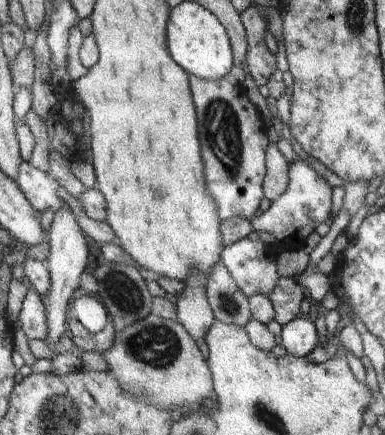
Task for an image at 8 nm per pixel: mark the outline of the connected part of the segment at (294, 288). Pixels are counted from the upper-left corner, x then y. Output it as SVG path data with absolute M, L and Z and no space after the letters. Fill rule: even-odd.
M280 277L270 293L270 303L275 310L275 319L281 325L288 324L300 314L299 306L306 298L297 279Z

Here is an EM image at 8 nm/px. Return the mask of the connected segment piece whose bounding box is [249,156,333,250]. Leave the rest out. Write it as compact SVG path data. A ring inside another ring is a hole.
M297 156L297 161L289 165L289 183L286 192L283 192L279 199L272 201L270 207L260 216L252 217L249 220L250 224L254 232L272 233L276 240L290 244L296 250L304 248L306 239L316 227L321 222L330 221L332 189L325 179Z

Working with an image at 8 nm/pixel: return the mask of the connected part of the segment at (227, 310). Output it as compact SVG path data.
M221 260L212 267L207 278L205 289L215 318L244 329L251 320L249 302Z

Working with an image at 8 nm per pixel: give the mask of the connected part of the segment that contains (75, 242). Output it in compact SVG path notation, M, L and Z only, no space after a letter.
M65 202L59 211L53 215L53 221L49 229L49 252L50 255L44 261L48 267L51 278L51 287L48 295L42 302L45 306L49 326L48 341L45 344L53 345L64 335L68 326L70 304L76 296L76 289L80 289L80 276L83 272L89 271L93 266L93 259L88 244L86 243L85 232L80 229L76 215Z

